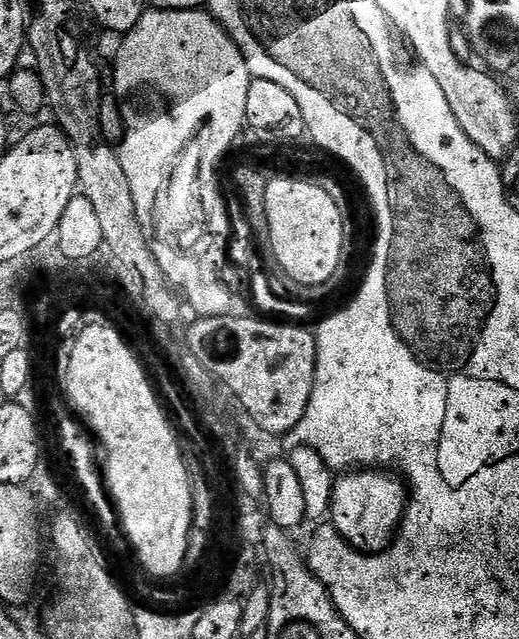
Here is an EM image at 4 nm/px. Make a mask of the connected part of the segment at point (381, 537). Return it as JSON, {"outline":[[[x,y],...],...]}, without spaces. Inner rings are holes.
{"outline":[[[378,468],[346,472],[334,483],[329,517],[342,539],[362,554],[380,554],[394,541],[406,511],[408,486],[401,477]]]}

